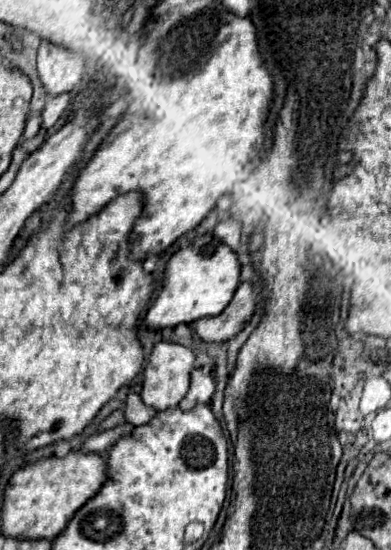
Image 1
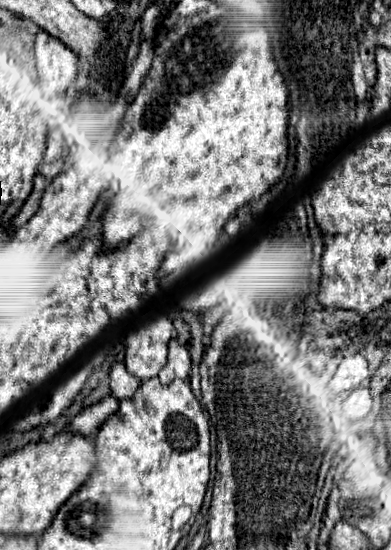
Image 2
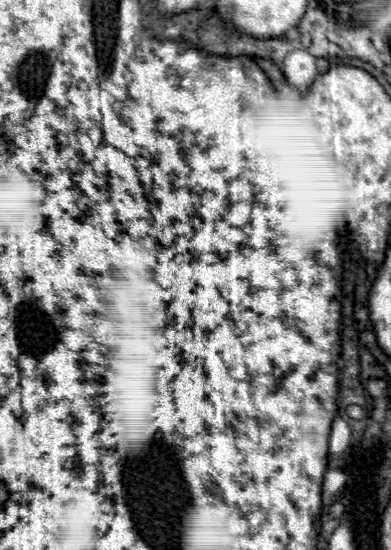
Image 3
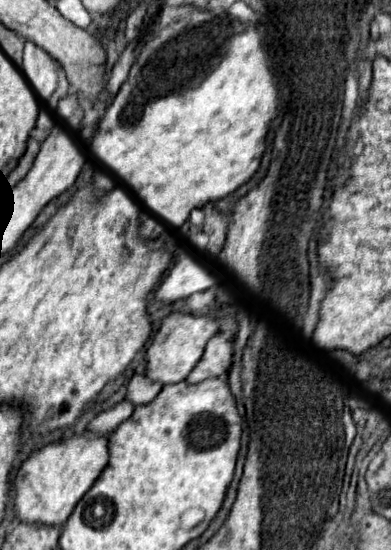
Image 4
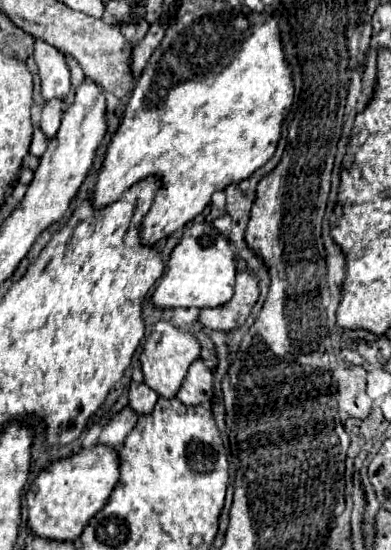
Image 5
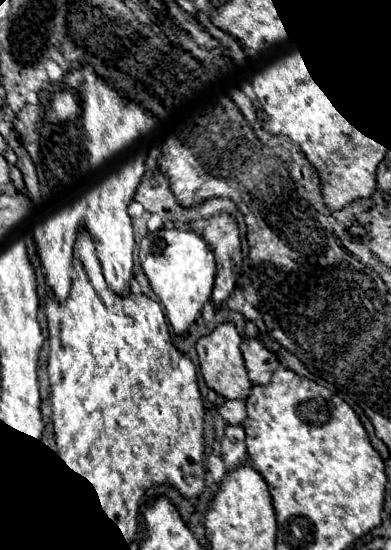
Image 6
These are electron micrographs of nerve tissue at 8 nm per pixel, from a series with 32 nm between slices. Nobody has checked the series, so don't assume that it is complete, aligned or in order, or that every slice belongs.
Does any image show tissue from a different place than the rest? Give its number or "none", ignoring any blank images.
3

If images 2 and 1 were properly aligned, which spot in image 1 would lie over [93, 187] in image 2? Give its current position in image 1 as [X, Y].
[68, 160]

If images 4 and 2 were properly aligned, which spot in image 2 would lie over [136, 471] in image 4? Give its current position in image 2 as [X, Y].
[130, 475]

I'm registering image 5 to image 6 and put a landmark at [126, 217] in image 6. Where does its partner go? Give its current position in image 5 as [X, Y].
[208, 196]

